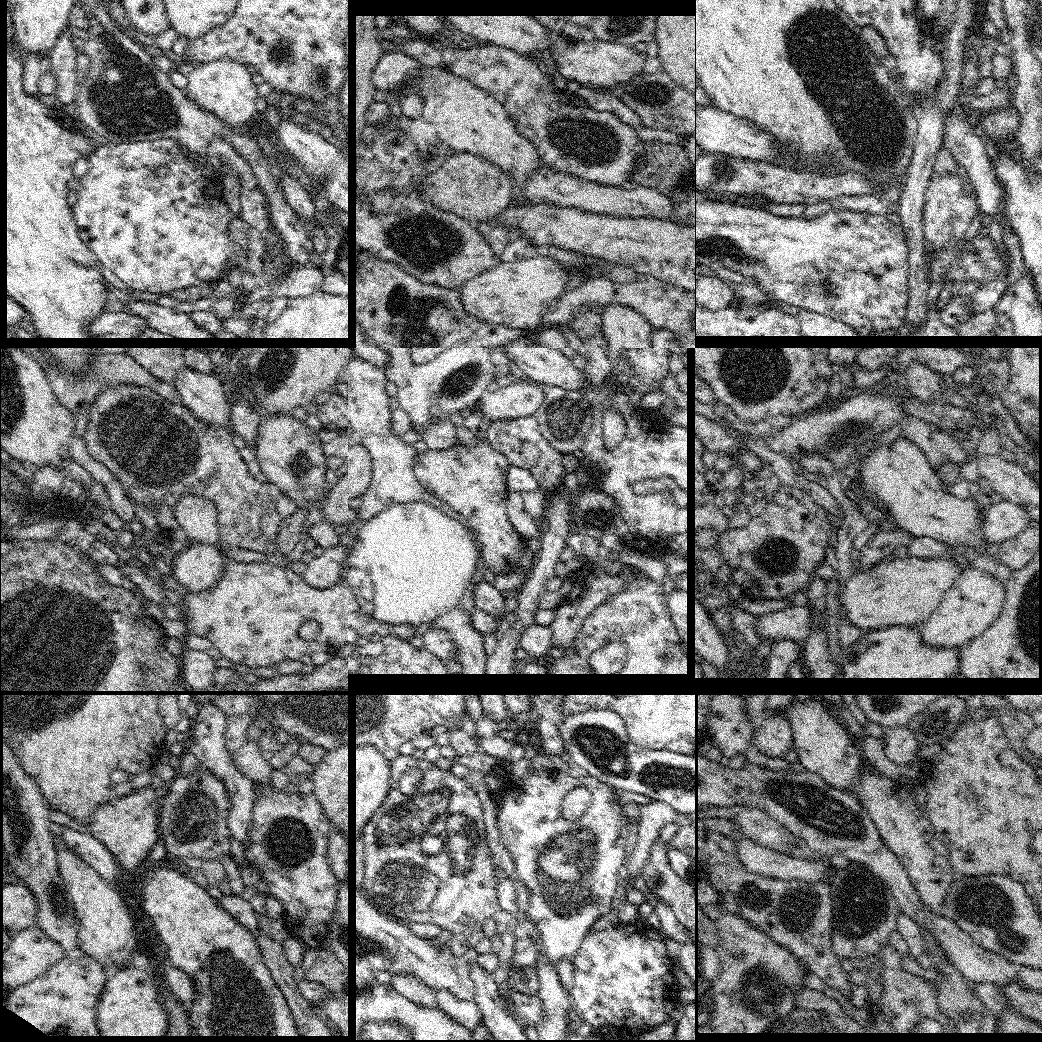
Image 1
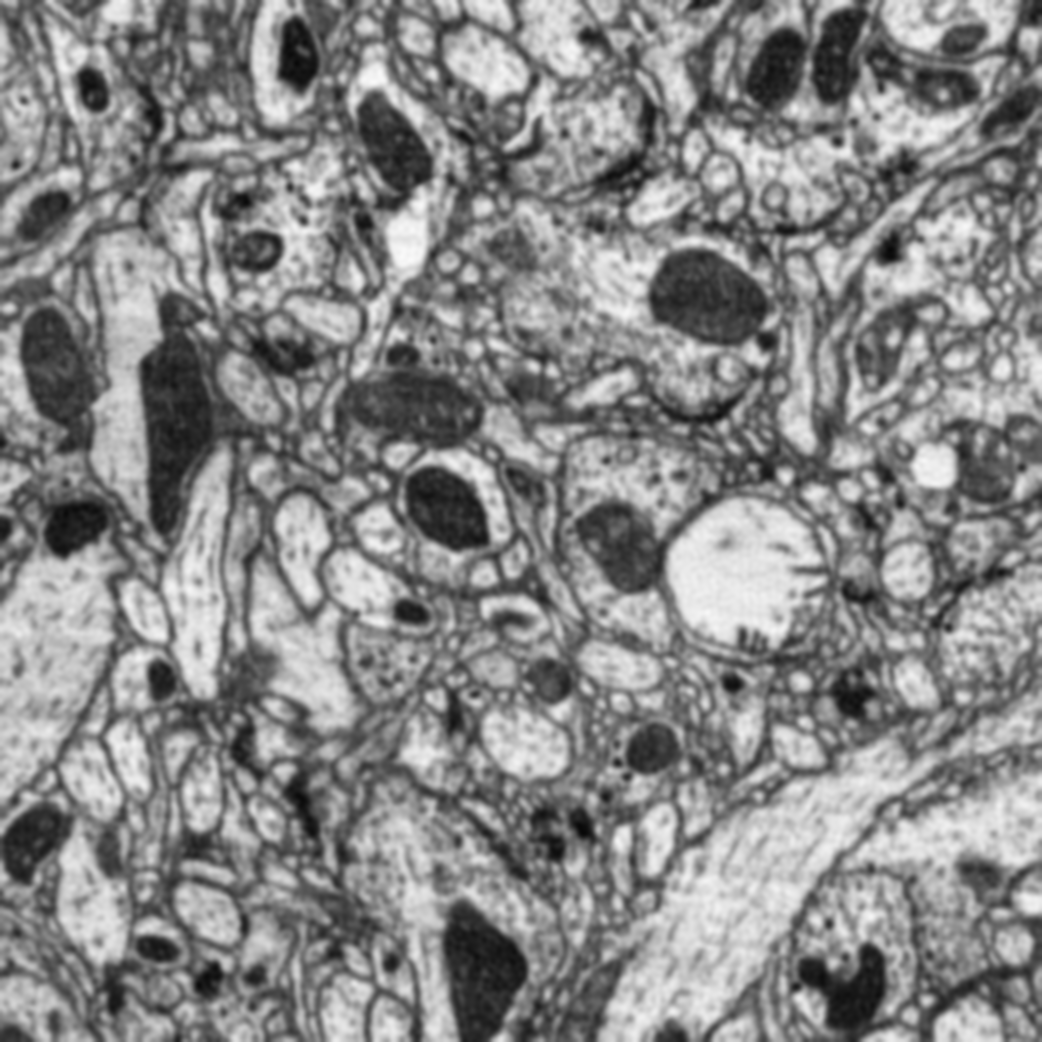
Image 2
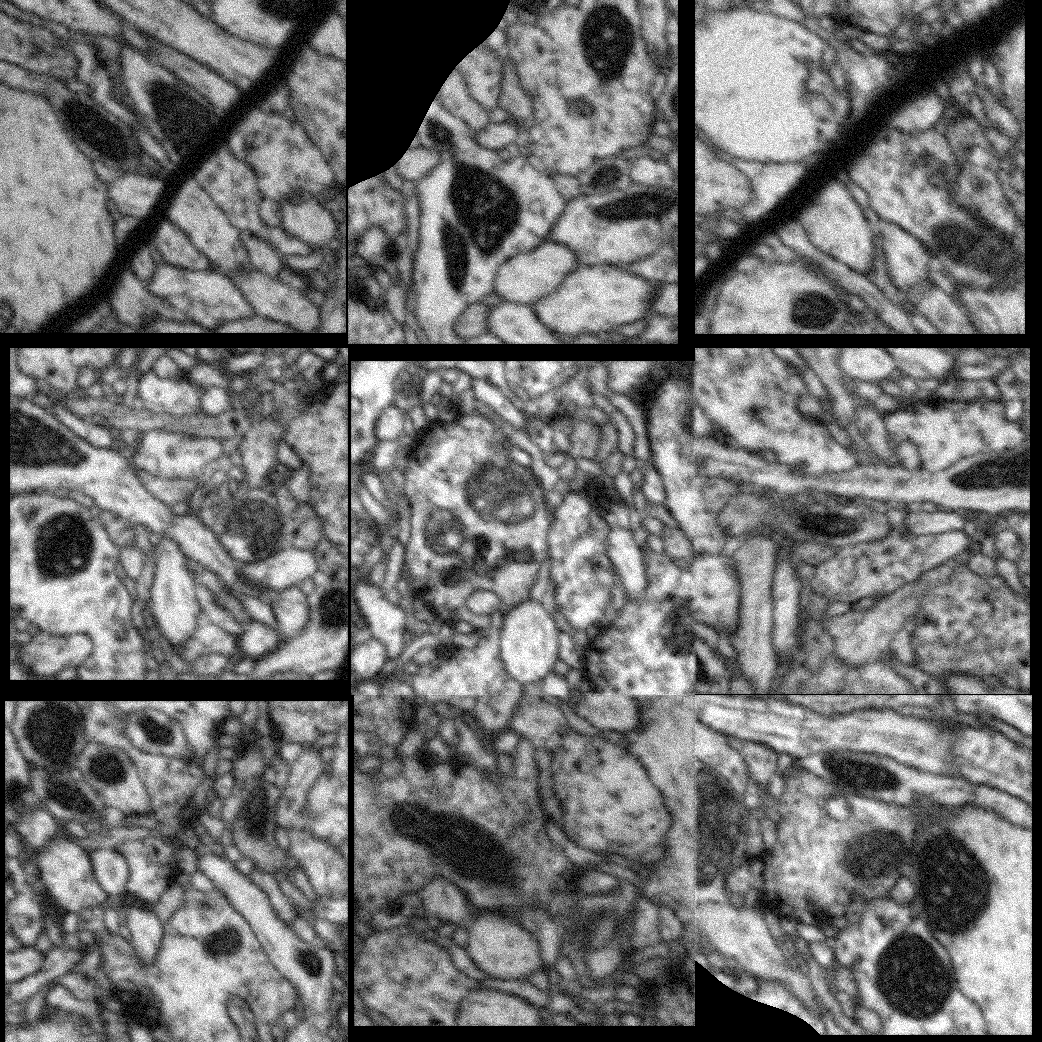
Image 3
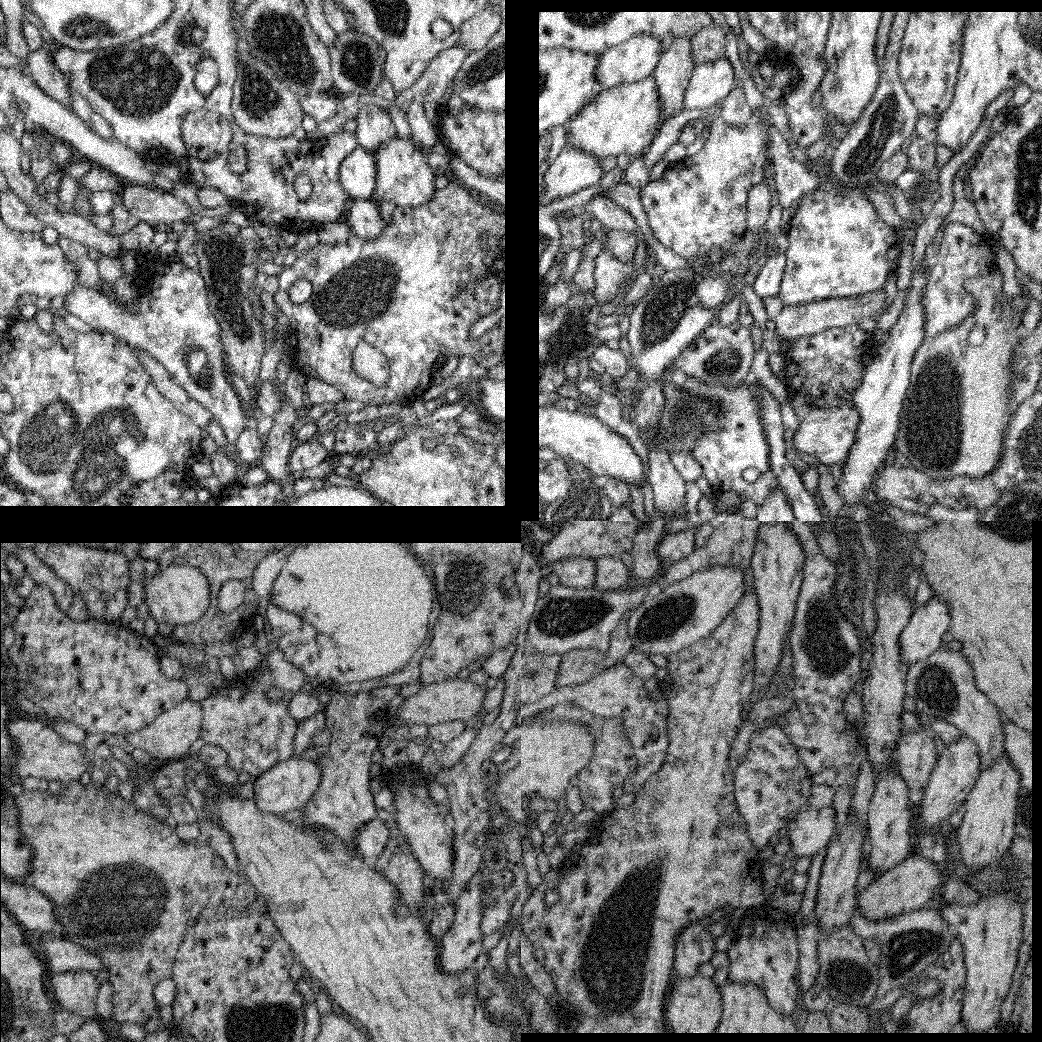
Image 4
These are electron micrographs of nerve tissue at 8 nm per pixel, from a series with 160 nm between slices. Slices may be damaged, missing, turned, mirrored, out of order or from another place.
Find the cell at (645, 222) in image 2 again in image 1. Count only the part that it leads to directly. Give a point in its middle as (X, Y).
(822, 744)

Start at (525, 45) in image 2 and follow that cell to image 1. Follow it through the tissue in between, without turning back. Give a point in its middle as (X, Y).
(886, 671)

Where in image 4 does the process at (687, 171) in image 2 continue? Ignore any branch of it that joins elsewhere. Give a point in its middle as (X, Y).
(375, 127)

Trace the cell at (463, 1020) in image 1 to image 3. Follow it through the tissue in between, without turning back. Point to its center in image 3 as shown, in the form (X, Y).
(491, 397)

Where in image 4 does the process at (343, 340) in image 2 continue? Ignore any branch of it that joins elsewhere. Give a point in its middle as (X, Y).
(794, 322)

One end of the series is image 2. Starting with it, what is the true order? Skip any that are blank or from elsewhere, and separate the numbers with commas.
2, 4, 3, 1

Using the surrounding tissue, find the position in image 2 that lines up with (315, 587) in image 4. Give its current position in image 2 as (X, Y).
(780, 559)

